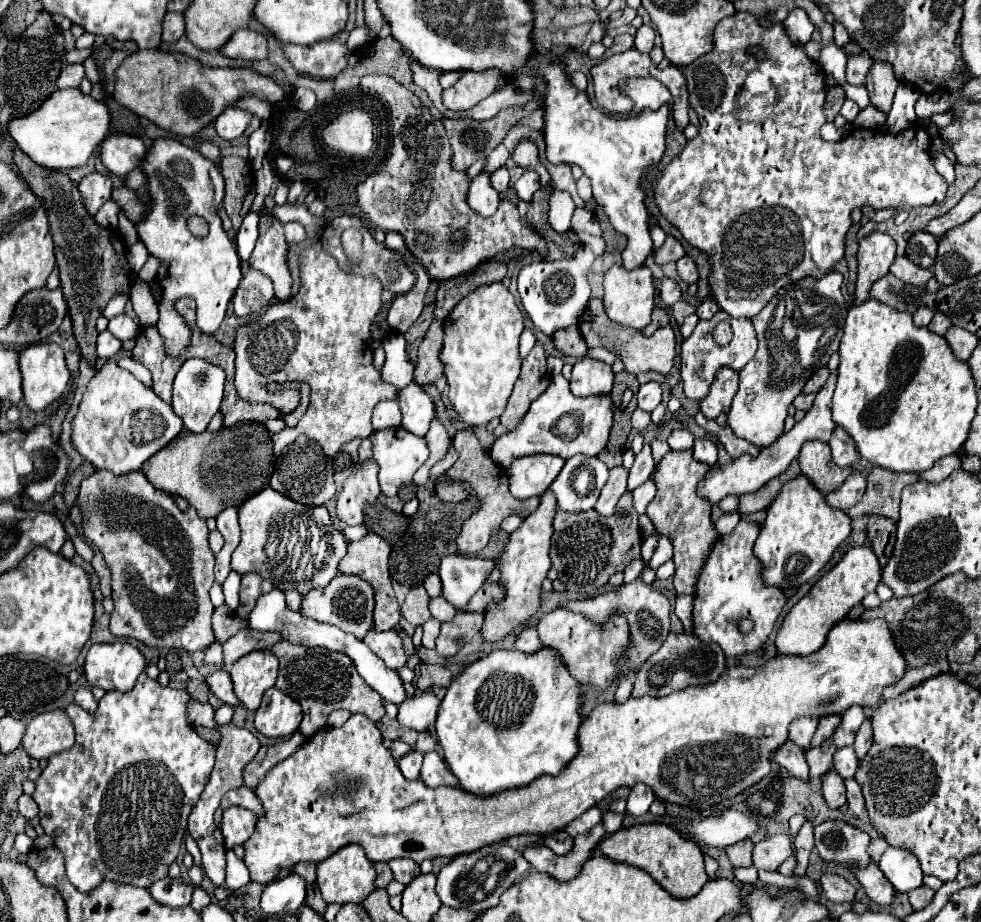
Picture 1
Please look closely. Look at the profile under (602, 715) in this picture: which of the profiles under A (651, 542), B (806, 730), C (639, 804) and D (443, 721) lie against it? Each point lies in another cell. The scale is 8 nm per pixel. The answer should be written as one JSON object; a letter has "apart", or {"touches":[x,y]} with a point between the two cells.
{"A":"apart","B":{"touches":[797,718]},"C":{"touches":[647,786]},"D":{"touches":[533,779]}}

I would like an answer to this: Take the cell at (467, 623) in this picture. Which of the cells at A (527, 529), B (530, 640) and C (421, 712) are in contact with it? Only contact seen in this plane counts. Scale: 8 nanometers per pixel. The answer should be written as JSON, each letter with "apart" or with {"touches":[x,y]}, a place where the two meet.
{"A":{"touches":[483,622]},"B":"apart","C":"apart"}

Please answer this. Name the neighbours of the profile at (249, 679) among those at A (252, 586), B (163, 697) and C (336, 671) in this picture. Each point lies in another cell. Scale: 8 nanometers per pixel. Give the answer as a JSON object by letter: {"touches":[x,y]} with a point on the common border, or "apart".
{"A":"apart","B":"apart","C":{"touches":[277,667]}}

